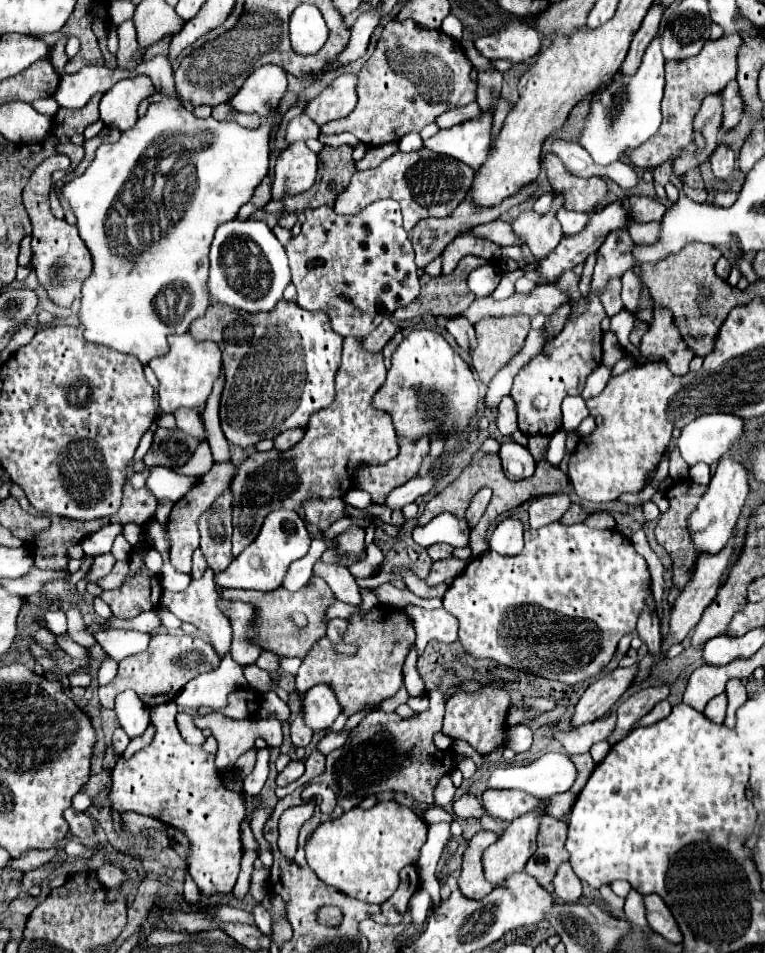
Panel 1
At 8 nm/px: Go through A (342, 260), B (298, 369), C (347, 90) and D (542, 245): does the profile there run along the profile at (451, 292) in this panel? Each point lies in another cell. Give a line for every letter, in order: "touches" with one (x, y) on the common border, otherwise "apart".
A: touches (420, 287)
B: apart
C: apart
D: apart

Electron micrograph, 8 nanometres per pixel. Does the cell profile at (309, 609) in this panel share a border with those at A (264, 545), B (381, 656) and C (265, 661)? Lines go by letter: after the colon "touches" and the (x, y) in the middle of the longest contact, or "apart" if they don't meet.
A: touches (253, 589)
B: touches (313, 646)
C: touches (274, 652)

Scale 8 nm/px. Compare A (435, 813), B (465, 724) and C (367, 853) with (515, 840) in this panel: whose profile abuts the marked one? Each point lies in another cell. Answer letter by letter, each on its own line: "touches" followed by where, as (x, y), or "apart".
A: apart
B: apart
C: apart

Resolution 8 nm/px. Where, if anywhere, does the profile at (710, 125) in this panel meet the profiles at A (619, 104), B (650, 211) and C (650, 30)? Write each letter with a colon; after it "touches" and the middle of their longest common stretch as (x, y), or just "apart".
A: apart
B: apart
C: apart

